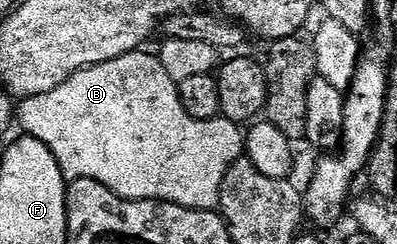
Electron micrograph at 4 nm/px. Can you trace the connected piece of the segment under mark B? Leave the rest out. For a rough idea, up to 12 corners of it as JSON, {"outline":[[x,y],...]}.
{"outline":[[157,54],[21,100],[67,180],[218,207],[243,128],[197,119]]}

